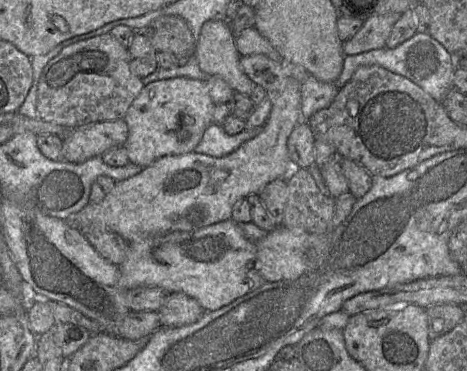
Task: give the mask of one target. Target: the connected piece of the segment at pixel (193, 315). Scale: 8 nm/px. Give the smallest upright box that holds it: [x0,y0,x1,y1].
[157,293,206,327]

